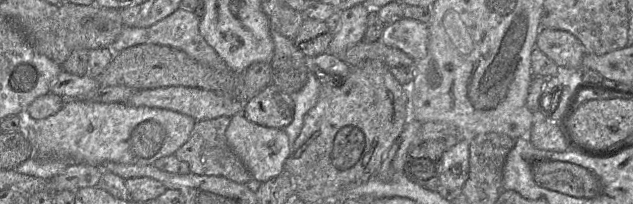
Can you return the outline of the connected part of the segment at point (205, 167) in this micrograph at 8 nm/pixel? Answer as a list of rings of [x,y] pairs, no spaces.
[[[221,116],[196,121],[189,139],[175,152],[175,155],[179,160],[185,161],[189,165],[190,172],[194,174],[222,176],[237,183],[254,186],[251,173],[227,142],[226,130],[230,123],[230,118]]]

